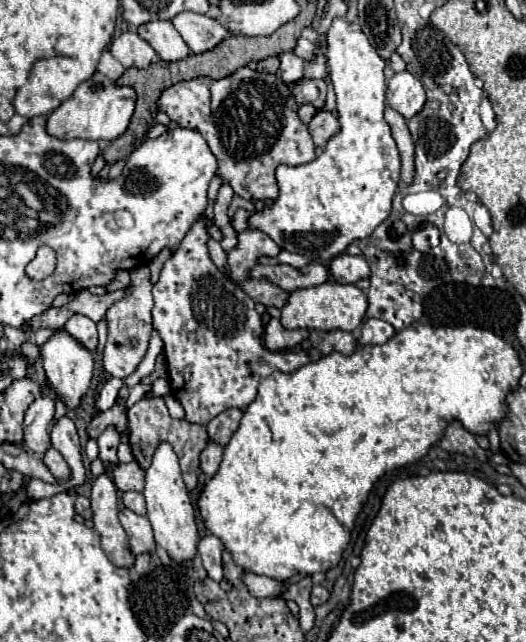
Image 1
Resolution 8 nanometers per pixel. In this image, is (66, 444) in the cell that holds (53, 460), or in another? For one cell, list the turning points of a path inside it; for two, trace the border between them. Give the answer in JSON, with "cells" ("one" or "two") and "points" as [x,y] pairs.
{"cells":"two","points":[[52,447],[61,453],[61,456],[63,456],[65,462],[71,467],[71,479],[69,481],[63,482]]}

